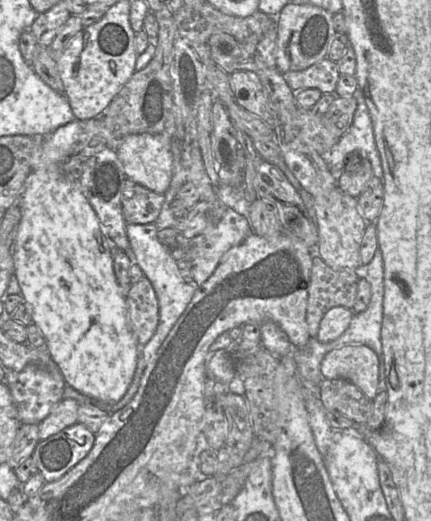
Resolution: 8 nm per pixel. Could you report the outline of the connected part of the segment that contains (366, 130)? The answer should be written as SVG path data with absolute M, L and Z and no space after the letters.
M357 89L355 97L357 100L357 109L354 114L353 123L348 131L353 134L359 145L359 149L362 149L370 160L373 175L383 180L382 163L376 147L373 123L360 89Z

